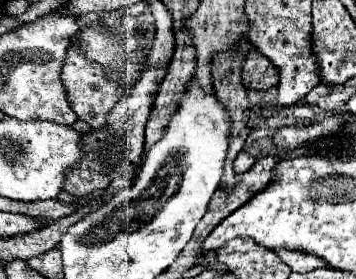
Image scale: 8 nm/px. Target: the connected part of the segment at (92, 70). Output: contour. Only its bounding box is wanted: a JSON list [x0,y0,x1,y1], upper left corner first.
[62,30,120,128]

